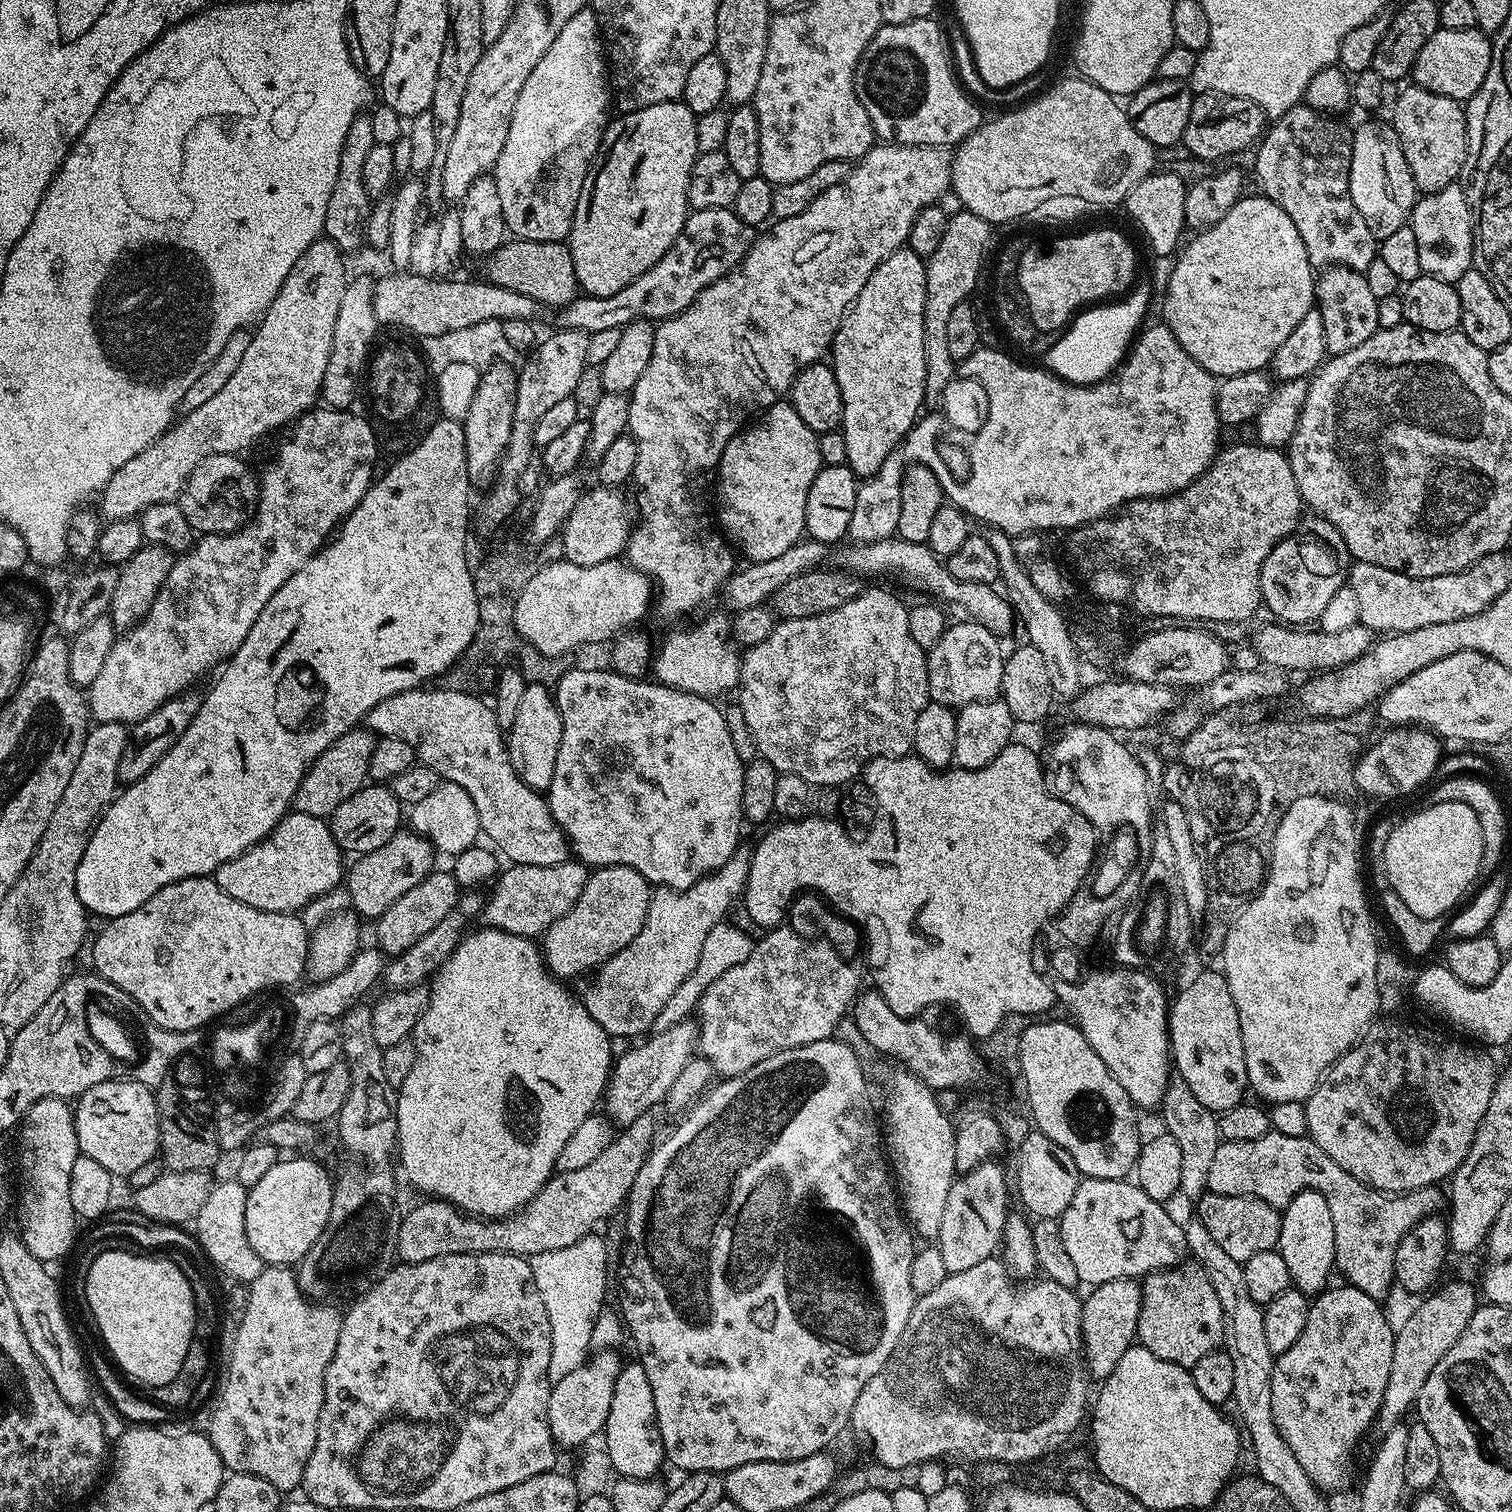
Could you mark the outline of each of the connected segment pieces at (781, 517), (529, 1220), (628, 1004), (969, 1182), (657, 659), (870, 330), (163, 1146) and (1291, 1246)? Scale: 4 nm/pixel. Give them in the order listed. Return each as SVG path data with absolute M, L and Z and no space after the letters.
M781 402L779 404L772 404L759 419L741 428L734 438L730 438L726 450L722 450L722 458L718 465L718 475L714 480L714 508L715 511L716 508L720 511L721 526L719 524L719 527L722 529L723 535L735 545L738 552L738 547L740 547L741 553L739 552L739 555L741 557L744 555L746 558L745 561L754 564L758 562L770 562L770 558L778 558L780 555L786 554L786 550L790 550L795 544L799 544L802 537L805 535L806 494L810 494L810 482L814 482L814 478L819 474L822 467L820 451L818 450L819 441L819 435L814 430L810 430L810 426L806 426L806 422L802 422L802 418L798 418L798 410L795 406L793 406L791 402Z
M652 1112L642 1114L638 1118L634 1118L634 1122L623 1125L613 1135L610 1146L606 1146L606 1150L602 1150L602 1154L598 1154L598 1158L594 1158L594 1162L590 1162L586 1166L582 1166L582 1170L570 1170L569 1172L556 1172L549 1178L548 1181L542 1186L542 1190L538 1190L538 1194L529 1204L525 1204L523 1208L518 1212L513 1212L511 1216L503 1217L499 1220L489 1220L487 1218L481 1218L479 1216L470 1216L460 1211L459 1208L455 1208L452 1204L445 1200L438 1200L435 1198L421 1199L421 1204L416 1204L412 1209L405 1211L400 1218L400 1225L398 1226L398 1246L396 1247L397 1257L403 1263L413 1264L414 1262L430 1262L430 1258L442 1258L442 1254L486 1254L487 1252L509 1252L515 1256L522 1256L530 1258L534 1254L542 1254L546 1250L562 1250L566 1246L574 1246L580 1241L583 1236L593 1235L597 1231L596 1224L603 1222L607 1216L612 1216L616 1211L625 1207L630 1190L634 1186L634 1178L638 1178L638 1170L642 1170L642 1166L646 1162L650 1149L653 1147L654 1139L652 1135L656 1132L656 1120L655 1115Z
M741 846L721 868L708 873L698 882L694 882L694 886L681 892L677 892L675 888L656 888L653 891L646 922L642 930L638 930L634 942L618 950L618 954L614 954L605 964L595 969L596 981L592 984L592 992L582 996L582 1003L586 1006L590 1018L594 1018L594 1022L598 1022L598 1026L602 1026L602 1030L606 1030L609 1037L636 1036L635 1038L640 1038L651 1029L663 1006L674 996L678 986L689 979L692 971L698 966L702 946L705 945L710 930L728 916L727 912L731 910L732 903L735 900L737 903L743 897L744 887L750 874L751 861L752 848Z
M995 1159L987 1160L978 1165L974 1170L957 1175L956 1179L952 1181L950 1186L950 1194L946 1194L946 1211L942 1214L942 1226L938 1226L938 1234L934 1241L934 1246L942 1254L942 1263L946 1266L948 1273L961 1272L962 1270L970 1270L970 1266L978 1266L978 1262L986 1262L993 1259L997 1255L998 1249L1001 1247L1004 1238L1004 1223L1009 1218L1010 1209L1008 1209L1008 1188L1010 1192L1010 1180L1004 1177L1004 1168L1000 1164L996 1164Z
M716 612L689 632L670 633L661 644L658 644L654 652L655 679L667 688L709 698L720 698L716 696L730 691L731 688L733 691L740 682L742 656L730 635L731 630L731 619Z
M907 246L898 249L894 254L890 254L890 258L883 260L878 266L878 270L874 270L874 274L870 274L870 278L866 278L866 286L862 286L858 298L854 301L851 308L849 308L846 315L844 315L844 320L840 323L840 329L838 329L836 337L832 340L830 367L832 373L836 376L836 381L842 394L840 428L846 438L847 465L852 469L857 478L867 478L875 474L882 466L884 459L892 452L897 451L900 441L908 435L909 430L920 419L922 415L920 407L925 407L926 404L924 398L924 392L926 391L926 346L924 345L924 307L926 306L925 263L925 257L914 254L914 250Z
M172 1078L163 1080L154 1090L158 1106L158 1126L160 1127L160 1151L158 1156L170 1172L208 1172L222 1156L219 1136L215 1127L200 1116L195 1116L184 1105L185 1093Z
M1317 1192L1298 1194L1283 1209L1280 1217L1280 1243L1278 1250L1282 1254L1282 1262L1286 1262L1286 1270L1290 1270L1292 1284L1305 1294L1319 1294L1329 1287L1328 1275L1333 1275L1336 1263L1336 1239L1334 1238L1334 1218L1330 1218L1330 1206L1326 1206L1326 1198Z

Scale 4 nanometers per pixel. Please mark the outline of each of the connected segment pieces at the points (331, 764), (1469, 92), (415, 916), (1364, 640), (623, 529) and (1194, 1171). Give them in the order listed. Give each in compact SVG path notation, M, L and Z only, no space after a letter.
M364 726L351 728L346 735L338 738L334 746L325 750L308 767L308 772L298 786L295 798L292 799L292 808L311 816L331 817L332 812L338 810L338 806L342 806L346 798L350 798L350 794L369 783L370 758L374 754L376 742L377 737Z
M1439 28L1422 46L1418 58L1412 63L1411 79L1415 87L1425 88L1434 94L1442 94L1451 100L1467 102L1479 88L1488 83L1492 71L1492 45L1489 33L1479 28L1450 30Z
M434 870L422 883L414 886L414 890L402 894L402 898L398 898L398 902L394 902L394 906L390 906L390 910L386 910L386 914L378 917L375 921L377 940L375 943L385 957L393 958L402 955L404 951L414 945L414 942L418 942L420 938L433 931L442 918L454 910L456 901L460 899L461 895L462 887L455 880L451 871Z
M1271 622L1254 640L1254 647L1267 667L1285 670L1287 673L1315 670L1335 670L1354 662L1366 654L1374 643L1374 634L1365 624L1355 624L1347 630L1338 630L1338 634L1326 634L1319 630L1305 630L1300 626L1285 626L1280 622Z
M595 487L581 495L558 536L564 547L564 559L578 566L598 566L598 562L615 560L628 546L630 520L628 524L621 493L615 488Z
M1178 1074L1169 1077L1166 1094L1160 1105L1160 1115L1164 1121L1167 1135L1172 1136L1181 1149L1181 1181L1180 1191L1182 1196L1190 1200L1200 1199L1207 1191L1211 1163L1214 1160L1214 1151L1220 1143L1217 1134L1215 1113L1202 1105L1194 1092L1190 1090L1183 1078Z

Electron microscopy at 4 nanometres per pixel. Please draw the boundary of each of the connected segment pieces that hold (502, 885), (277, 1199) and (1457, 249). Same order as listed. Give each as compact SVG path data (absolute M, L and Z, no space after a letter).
M569 858L558 866L512 864L508 869L504 868L491 885L492 901L488 900L483 905L483 923L510 934L539 937L548 931L550 925L558 922L574 902L578 902L578 894L582 894L589 875L589 869L575 858Z
M280 1158L270 1167L258 1184L248 1189L246 1198L246 1238L250 1238L250 1246L254 1246L254 1254L262 1258L268 1266L296 1266L304 1255L311 1250L314 1242L322 1234L326 1222L330 1218L332 1205L333 1177L316 1160L296 1160L300 1158Z
M1459 183L1448 184L1442 190L1421 195L1410 219L1414 238L1418 241L1418 262L1422 262L1422 273L1453 282L1460 280L1474 264L1470 196L1460 187Z

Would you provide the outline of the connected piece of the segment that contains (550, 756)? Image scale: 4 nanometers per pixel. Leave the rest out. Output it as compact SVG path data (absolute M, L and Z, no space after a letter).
M530 684L522 694L514 726L507 729L508 757L522 782L541 794L547 793L554 782L554 762L558 758L558 746L562 746L562 718L556 705L553 689L546 684Z

